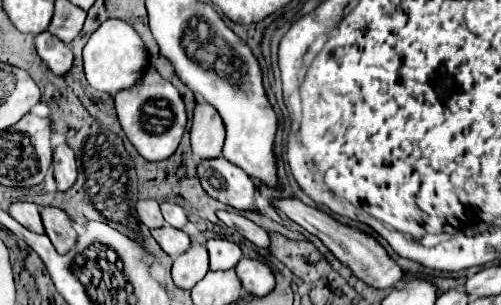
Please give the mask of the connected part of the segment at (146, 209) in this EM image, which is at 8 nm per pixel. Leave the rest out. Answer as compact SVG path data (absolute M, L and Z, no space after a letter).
M138 201L136 213L148 229L158 229L158 227L164 227L164 223L166 223L160 213L160 205L156 201Z

